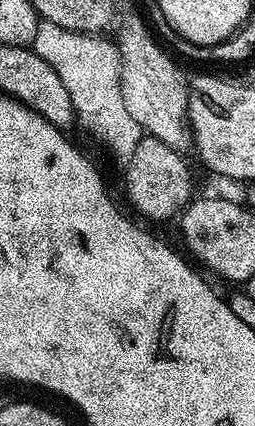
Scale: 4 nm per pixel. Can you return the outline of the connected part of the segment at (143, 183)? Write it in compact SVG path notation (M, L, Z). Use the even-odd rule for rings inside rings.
M143 135L140 143L136 143L136 151L132 151L130 158L124 162L124 169L126 195L138 212L156 221L164 221L168 217L177 218L190 204L195 190L190 182L190 171L181 157L179 150L149 135Z

